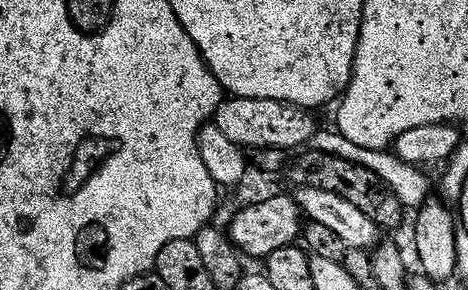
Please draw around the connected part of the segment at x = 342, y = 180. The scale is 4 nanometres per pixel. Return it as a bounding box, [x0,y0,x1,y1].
[289,149,404,228]

